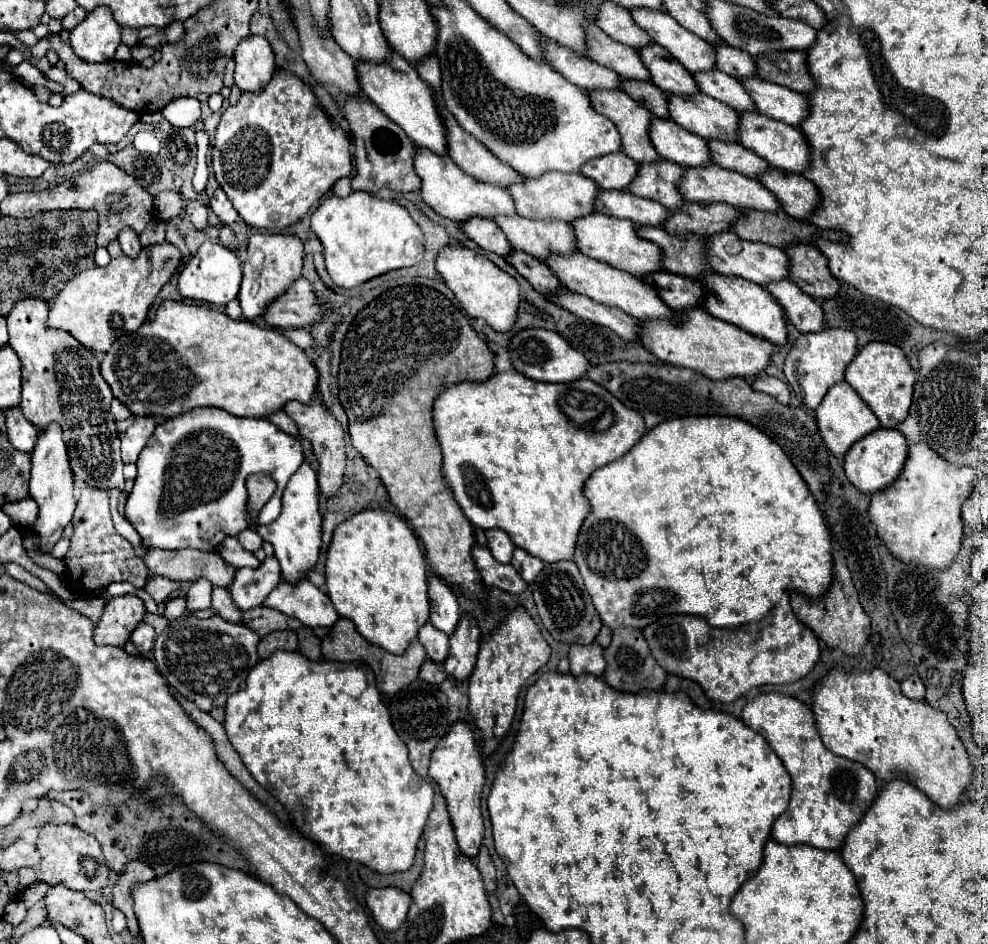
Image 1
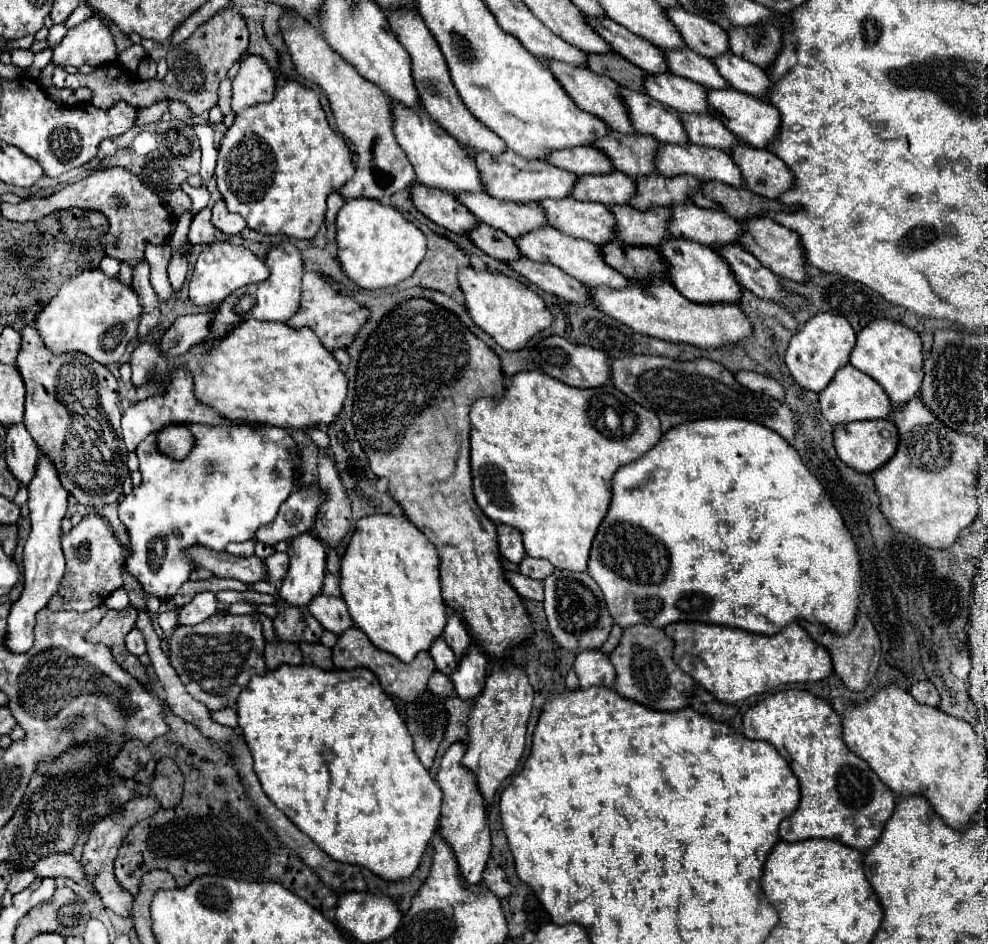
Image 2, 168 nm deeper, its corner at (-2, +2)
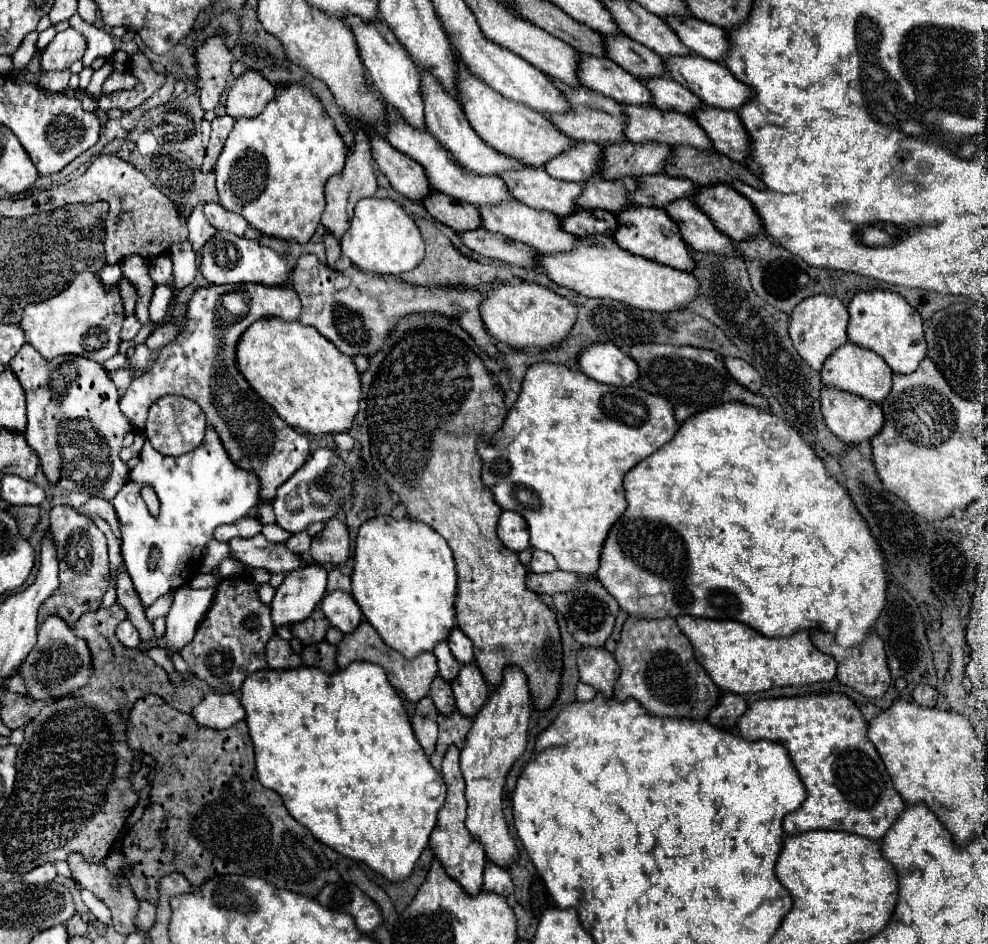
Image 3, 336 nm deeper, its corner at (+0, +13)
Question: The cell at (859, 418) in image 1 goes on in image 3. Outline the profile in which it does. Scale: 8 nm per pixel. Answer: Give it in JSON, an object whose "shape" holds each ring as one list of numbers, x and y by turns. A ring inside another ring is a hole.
{"shape":[[852,342,842,344,840,348,836,348,836,352,832,352,832,356,828,356,828,360,824,362,824,368,820,370,820,376,824,386,840,388,878,404,888,396,890,384,892,384,892,370,884,362,884,358,872,350,858,348,858,344,852,344]]}

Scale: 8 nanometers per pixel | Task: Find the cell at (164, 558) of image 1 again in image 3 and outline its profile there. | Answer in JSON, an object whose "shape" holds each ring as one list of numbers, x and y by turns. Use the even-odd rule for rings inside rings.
{"shape":[[262,534,252,536,248,540,232,538,228,544,232,548,234,558,238,558,242,564,250,564,250,568,266,568,272,574,288,574,308,564,302,556,288,552,282,542,270,542]]}

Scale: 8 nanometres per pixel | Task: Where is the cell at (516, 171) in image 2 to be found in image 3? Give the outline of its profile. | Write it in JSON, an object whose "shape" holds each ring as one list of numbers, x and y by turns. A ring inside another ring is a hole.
{"shape":[[420,72,420,88,424,88,424,106,426,106,426,126,428,130,438,138,438,142,460,162,464,164,468,170,476,172,476,174,484,174,484,176,496,176,504,170,518,170,524,164,520,164,518,160,512,160,504,154,498,154,494,148,486,146,484,140,480,140,480,136,472,130,472,126,468,124,460,104,456,100,452,100,452,96,448,96,448,92,444,92,444,88,440,88,440,82,436,80,436,76,428,76,428,72]]}

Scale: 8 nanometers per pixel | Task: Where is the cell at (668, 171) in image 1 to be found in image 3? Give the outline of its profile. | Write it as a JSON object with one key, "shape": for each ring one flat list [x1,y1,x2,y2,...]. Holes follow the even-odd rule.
{"shape":[[550,78,550,82,562,92,562,96,566,96,566,100,572,108,572,112,566,112,566,114,560,114,560,116,546,116,552,124,556,124,556,128,560,128,560,132,564,132,572,140,596,142,596,144,610,144,610,142,622,142,624,140,622,130,626,126,626,118,624,118,622,106,618,102,614,102,612,98,608,98,604,94,588,90,586,86,568,88,566,84,560,84,554,78]]}

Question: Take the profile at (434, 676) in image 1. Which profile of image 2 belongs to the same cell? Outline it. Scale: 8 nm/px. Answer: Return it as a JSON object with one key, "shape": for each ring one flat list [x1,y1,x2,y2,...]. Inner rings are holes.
{"shape":[[434,671,434,675,432,675,430,681,428,681,428,689,434,691,436,695,440,695,440,697,448,697,448,695,454,693,454,687,452,687,450,677,442,675,440,671]]}

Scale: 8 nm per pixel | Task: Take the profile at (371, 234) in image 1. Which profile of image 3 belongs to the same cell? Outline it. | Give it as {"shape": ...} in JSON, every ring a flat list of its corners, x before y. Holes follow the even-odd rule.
{"shape":[[364,198,356,204,350,228,342,238,342,254,362,272,400,276,416,268,424,258,424,240,414,220,394,200]]}

